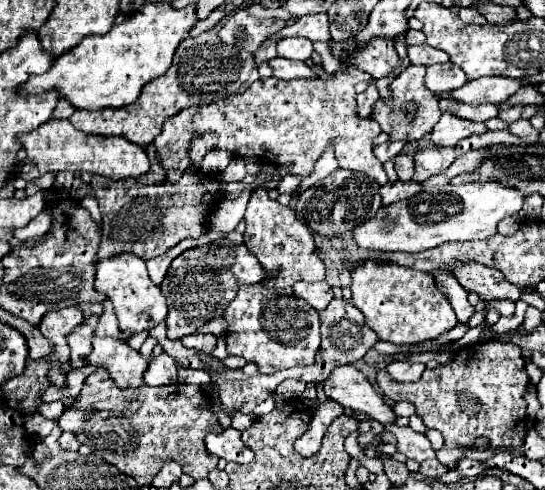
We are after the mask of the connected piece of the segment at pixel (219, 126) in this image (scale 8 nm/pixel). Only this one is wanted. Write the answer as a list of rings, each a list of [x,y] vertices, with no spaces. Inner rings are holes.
[[[349,66],[347,72],[337,72],[331,80],[317,78],[285,82],[275,76],[261,78],[243,94],[235,94],[207,106],[193,106],[169,118],[163,132],[153,142],[155,154],[167,172],[167,180],[175,182],[183,176],[187,166],[191,166],[191,158],[187,154],[191,148],[191,138],[195,134],[215,132],[219,136],[217,150],[225,150],[241,158],[257,158],[275,166],[287,166],[291,174],[307,178],[327,144],[333,142],[341,168],[363,172],[383,186],[389,182],[389,178],[381,162],[373,156],[373,138],[381,132],[381,128],[371,118],[363,120],[355,116],[355,84],[371,80],[373,78],[367,72],[353,66]]]

